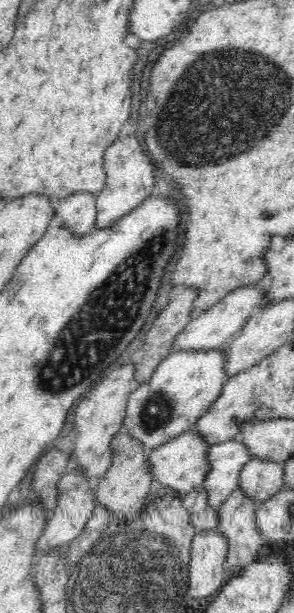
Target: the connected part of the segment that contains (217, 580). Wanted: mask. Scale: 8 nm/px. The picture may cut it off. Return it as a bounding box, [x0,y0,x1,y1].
[188,529,229,597]

